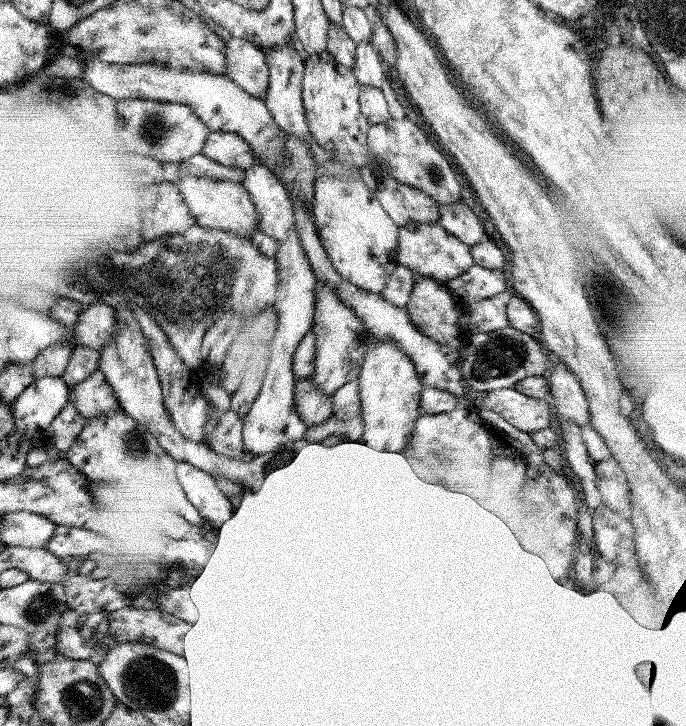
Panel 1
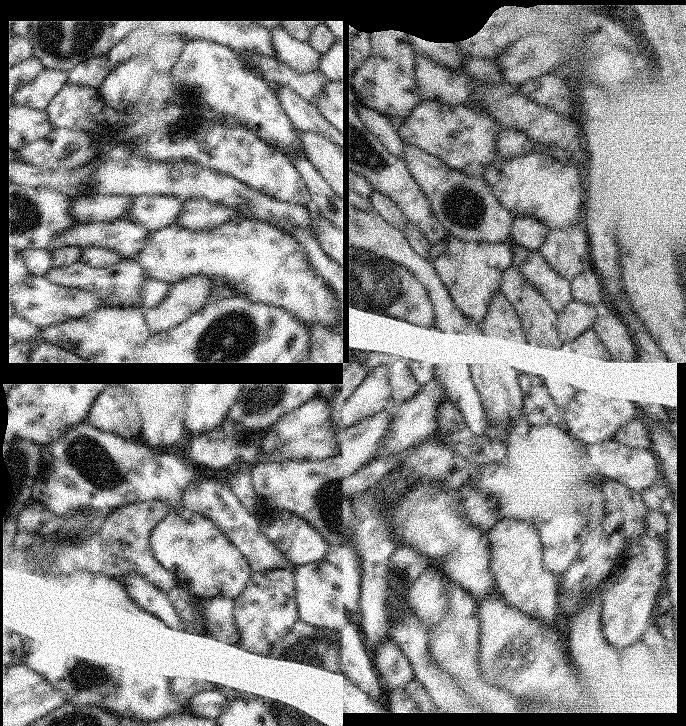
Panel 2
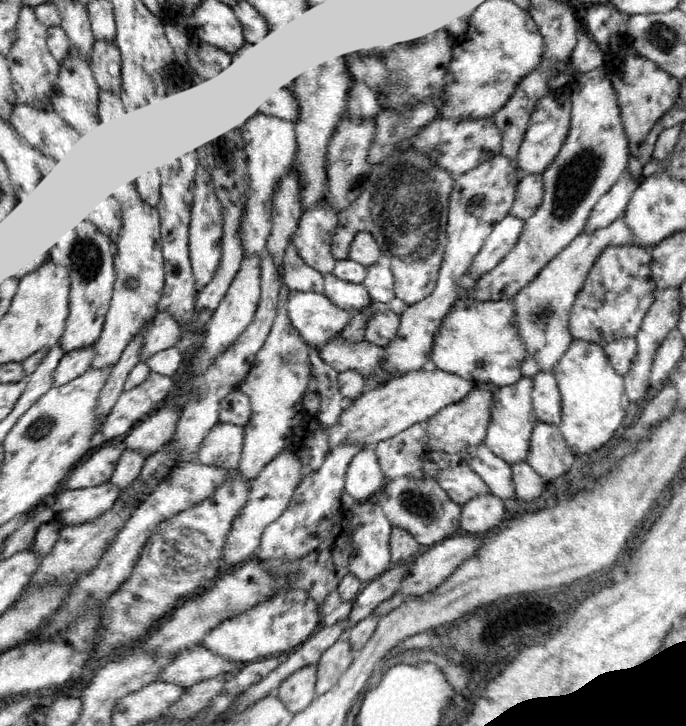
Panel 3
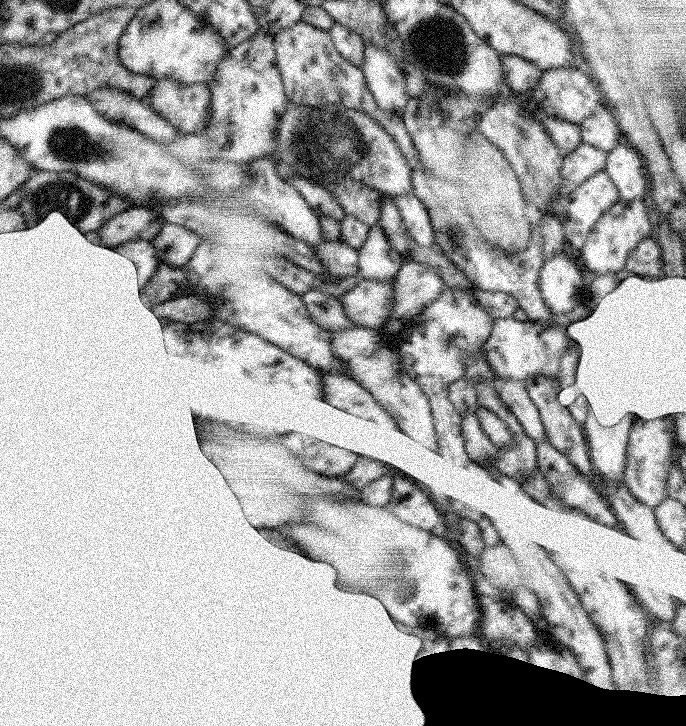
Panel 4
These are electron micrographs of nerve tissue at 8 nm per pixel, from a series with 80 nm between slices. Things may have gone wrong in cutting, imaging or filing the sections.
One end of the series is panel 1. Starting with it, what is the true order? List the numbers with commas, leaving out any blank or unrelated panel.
1, 3, 2, 4

